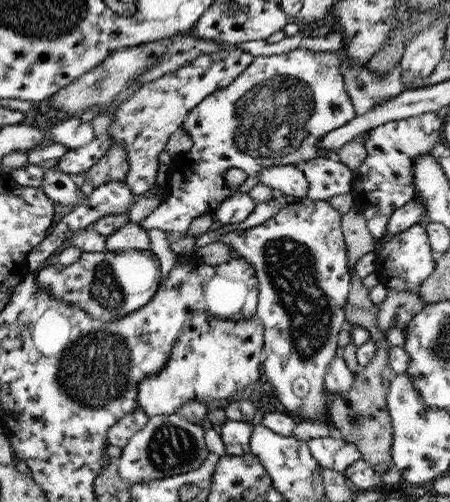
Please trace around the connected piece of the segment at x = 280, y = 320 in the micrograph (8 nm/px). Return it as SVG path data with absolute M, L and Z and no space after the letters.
M302 198L292 202L270 219L244 230L219 235L216 241L236 251L254 270L258 293L255 315L264 329L261 366L284 411L298 421L326 420L324 372L332 356L340 351L338 331L345 322L344 304L349 292L349 269L341 231L341 215L327 201Z

